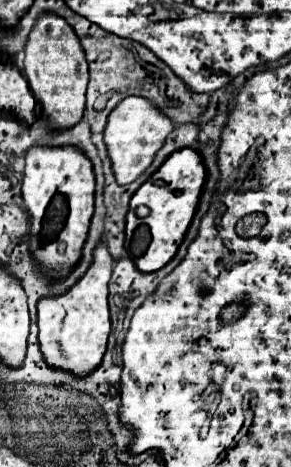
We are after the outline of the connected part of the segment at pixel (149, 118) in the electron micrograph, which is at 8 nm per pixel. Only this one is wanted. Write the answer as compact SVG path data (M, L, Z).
M126 97L108 117L108 125L104 129L104 145L106 153L112 161L112 171L118 185L128 185L136 177L140 177L146 167L152 163L156 151L164 145L168 133L174 129L172 121L162 115L150 101L144 97Z

